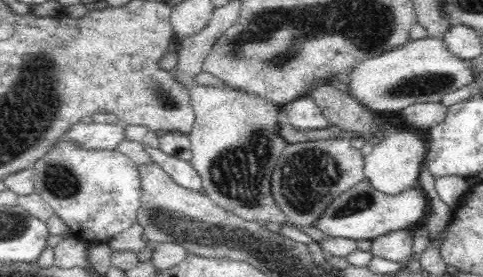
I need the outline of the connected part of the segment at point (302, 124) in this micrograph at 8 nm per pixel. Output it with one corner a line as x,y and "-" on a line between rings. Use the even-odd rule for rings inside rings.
301,94
281,106
289,117
291,126
297,130
319,130
331,124
326,115
319,110
309,94

